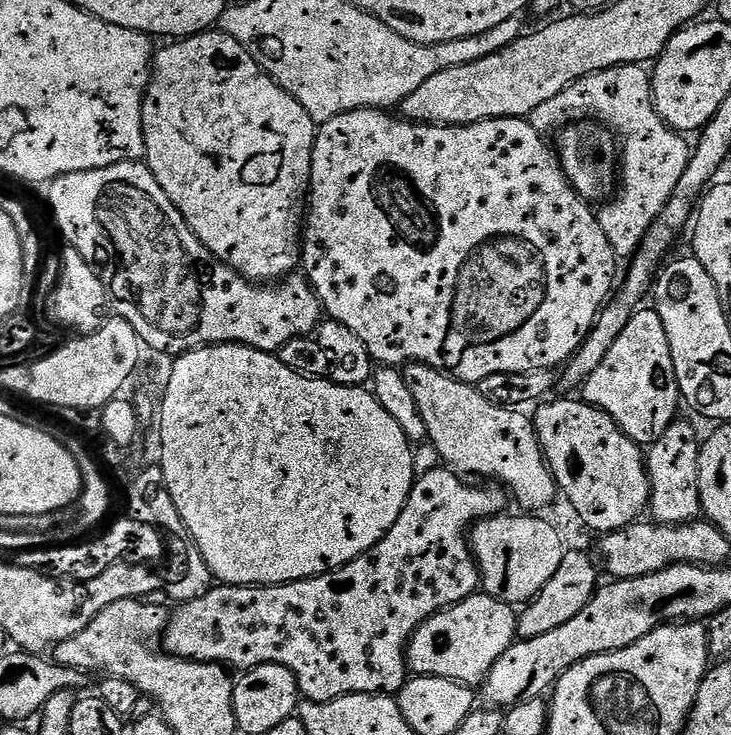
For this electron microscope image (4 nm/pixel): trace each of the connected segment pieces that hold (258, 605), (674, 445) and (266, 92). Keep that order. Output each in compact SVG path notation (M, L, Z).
M447 467L432 468L429 472L421 471L417 475L410 494L406 498L406 506L402 514L398 514L398 522L390 526L388 533L380 539L370 550L366 550L354 562L333 572L315 576L309 580L295 580L289 584L270 584L267 586L213 586L205 596L181 603L177 612L171 613L168 627L162 633L162 648L169 656L180 656L183 660L199 660L201 664L222 664L229 669L247 670L257 668L263 664L281 664L295 674L300 687L300 695L304 700L313 700L325 704L343 696L354 694L370 694L371 696L395 697L402 690L402 686L410 679L408 666L408 642L418 630L422 622L429 620L435 612L443 608L453 608L458 602L477 595L481 587L480 569L476 566L476 558L470 547L470 529L479 520L488 520L492 516L499 516L510 504L510 496L503 487L492 482L469 482Z
M677 418L670 426L666 426L666 434L654 441L646 452L648 465L648 485L652 491L650 497L650 516L653 521L662 524L687 524L701 515L700 483L698 482L698 462L700 461L700 445L702 436L690 421Z
M209 30L195 36L173 39L164 49L155 53L150 73L148 91L144 93L142 130L144 131L144 160L154 174L158 186L174 202L190 230L223 264L253 282L279 282L297 271L302 260L302 221L306 216L306 197L312 183L312 151L316 141L318 125L302 110L289 92L282 90L264 71L263 66L229 32Z

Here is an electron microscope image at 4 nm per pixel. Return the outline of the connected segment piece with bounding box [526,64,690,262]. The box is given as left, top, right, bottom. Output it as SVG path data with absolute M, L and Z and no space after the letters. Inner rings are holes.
M619 64L578 78L550 102L542 102L526 117L541 134L548 134L555 124L564 124L568 116L593 116L609 124L620 135L618 140L618 191L599 209L602 234L610 242L617 261L631 261L632 255L652 229L662 210L670 202L690 155L685 137L669 128L652 100L652 77L643 64Z

